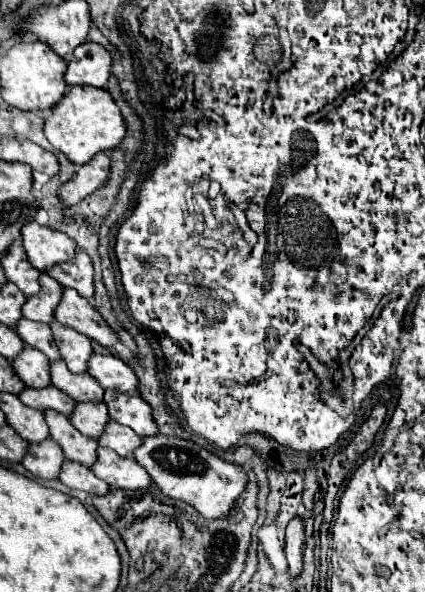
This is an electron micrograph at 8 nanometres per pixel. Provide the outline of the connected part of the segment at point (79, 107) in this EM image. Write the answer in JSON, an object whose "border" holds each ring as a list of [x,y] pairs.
{"border":[[[71,86],[65,96],[51,108],[51,116],[45,118],[43,132],[55,150],[63,152],[73,164],[81,166],[97,152],[117,146],[123,140],[125,122],[107,90],[93,86]]]}

